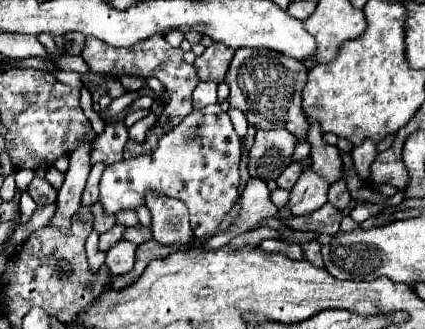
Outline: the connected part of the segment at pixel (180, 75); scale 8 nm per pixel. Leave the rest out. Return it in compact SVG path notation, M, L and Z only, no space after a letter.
M152 35L138 45L132 47L110 47L96 37L86 37L82 59L94 73L110 73L110 75L134 75L134 77L156 77L164 89L168 91L168 103L164 103L164 111L158 117L160 129L166 133L176 127L188 113L192 113L192 91L198 85L198 75L192 65L182 59L182 49L172 47L162 35Z

